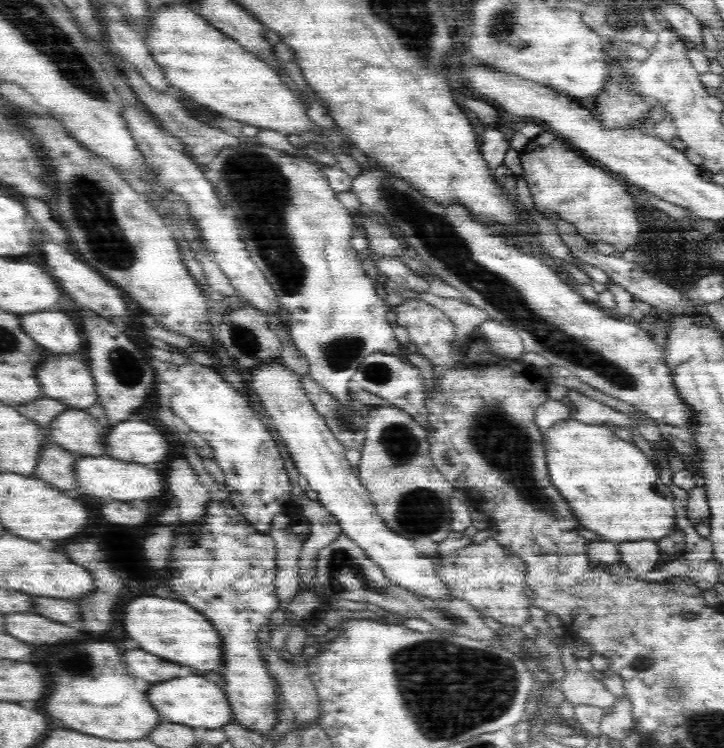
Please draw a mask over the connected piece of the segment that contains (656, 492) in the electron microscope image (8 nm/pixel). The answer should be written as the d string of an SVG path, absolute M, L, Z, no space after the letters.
M572 418L567 421L561 421L556 423L550 430L547 430L543 434L543 446L544 454L546 455L546 466L548 469L548 474L550 474L550 480L552 484L562 492L562 496L568 498L570 502L570 508L572 512L576 514L578 522L588 528L588 530L594 530L598 536L602 536L604 540L616 540L617 543L625 543L628 541L659 541L661 538L666 538L671 534L678 532L679 527L676 525L676 508L674 507L674 495L672 491L668 488L668 485L663 484L660 481L658 467L656 464L652 463L638 447L633 443L626 442L622 438L618 438L616 434L604 424L584 424L578 420Z

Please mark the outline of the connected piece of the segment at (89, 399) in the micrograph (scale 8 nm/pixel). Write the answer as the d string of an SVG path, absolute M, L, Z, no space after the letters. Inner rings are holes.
M48 356L48 360L40 368L39 380L46 396L62 400L72 408L82 410L82 408L100 404L91 368L88 368L84 362L76 360L74 356Z

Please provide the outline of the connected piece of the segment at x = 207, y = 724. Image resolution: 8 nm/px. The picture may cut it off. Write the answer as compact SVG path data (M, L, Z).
M186 676L162 684L154 684L148 692L150 702L160 710L160 714L168 716L170 722L178 722L193 726L199 730L221 728L235 722L232 706L226 690L220 688L216 682L204 680L202 676Z

